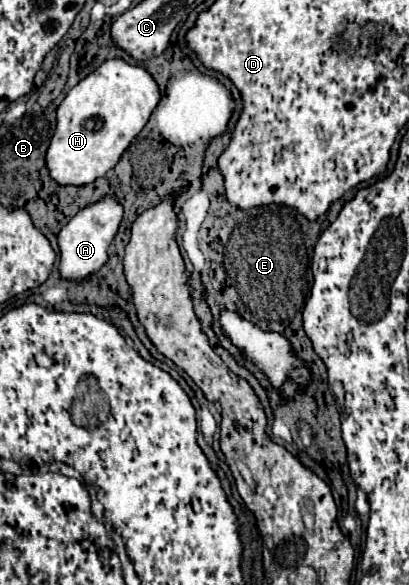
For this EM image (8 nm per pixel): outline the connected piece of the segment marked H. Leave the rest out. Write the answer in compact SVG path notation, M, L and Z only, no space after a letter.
M108 59L96 67L88 77L84 77L76 87L68 91L64 101L58 105L56 133L50 141L46 153L46 165L54 181L60 185L86 185L98 177L104 177L132 143L136 133L140 133L160 103L160 89L154 77L140 65L130 65L124 59Z

